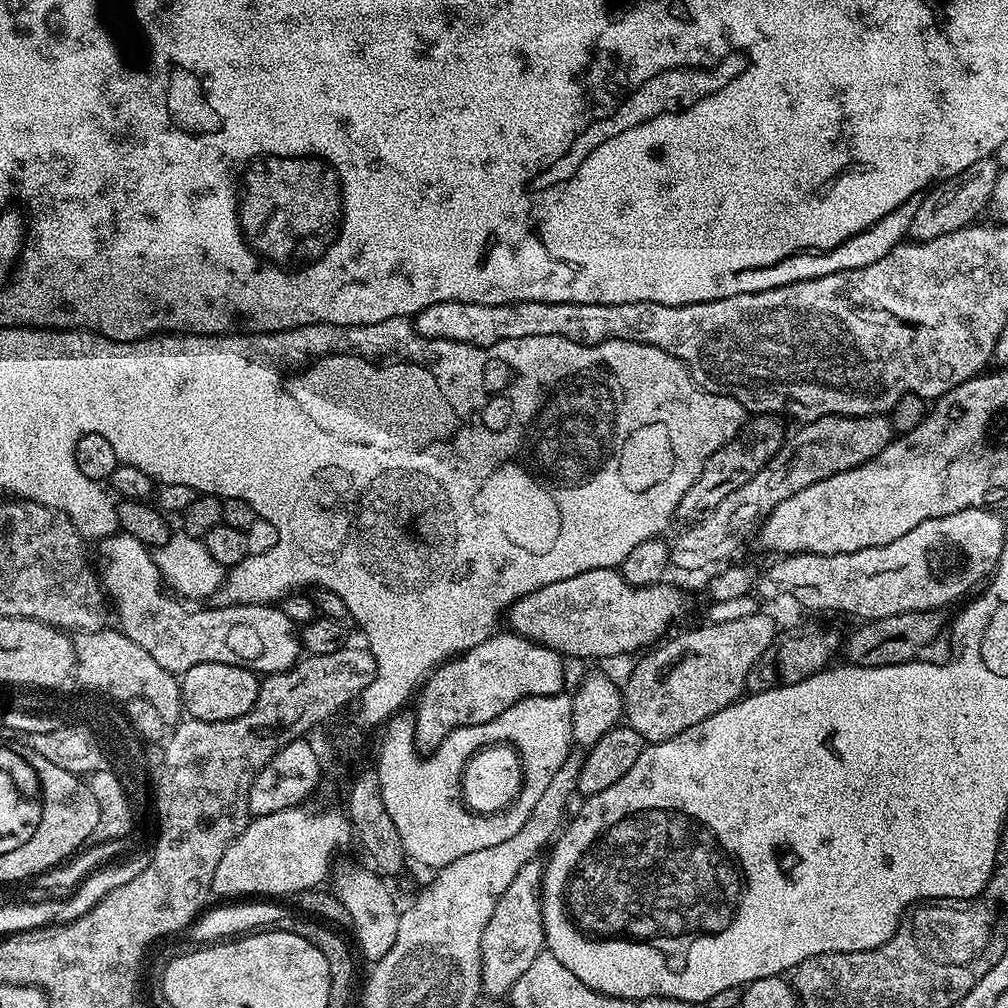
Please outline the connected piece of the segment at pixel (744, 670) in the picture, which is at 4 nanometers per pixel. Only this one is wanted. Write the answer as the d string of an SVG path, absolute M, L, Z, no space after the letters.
M758 610L746 618L734 618L734 622L704 622L701 623L701 628L680 632L673 640L665 639L651 650L645 651L639 657L641 660L633 666L628 681L622 684L623 715L626 717L627 727L633 728L649 745L657 744L682 734L682 730L690 730L690 726L698 726L698 722L735 703L745 689L744 682L750 666L754 666L754 662L758 662L758 658L762 658L762 654L766 654L772 647L772 643L768 641L768 624L772 620L769 613Z

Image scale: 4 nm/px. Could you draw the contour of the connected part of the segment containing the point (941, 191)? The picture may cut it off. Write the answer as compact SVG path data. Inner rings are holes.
M991 155L974 162L966 170L948 180L939 181L935 186L927 189L919 197L916 209L911 209L908 221L908 236L913 241L942 238L942 234L950 234L959 228L966 228L977 219L980 211L987 209L992 203L994 186L1000 177L1001 167Z

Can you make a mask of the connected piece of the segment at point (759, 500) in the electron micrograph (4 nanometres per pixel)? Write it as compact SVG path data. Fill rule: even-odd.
M887 415L875 416L823 416L817 420L807 421L796 433L789 435L784 444L774 453L773 457L748 482L738 487L732 494L727 494L710 514L696 523L689 523L685 532L670 544L670 564L673 569L681 568L684 572L700 572L727 556L732 556L740 548L740 543L748 535L755 533L764 519L786 498L794 498L798 490L806 490L806 486L814 486L814 482L822 482L822 478L830 478L834 474L842 474L842 470L850 470L870 462L894 439L894 429Z

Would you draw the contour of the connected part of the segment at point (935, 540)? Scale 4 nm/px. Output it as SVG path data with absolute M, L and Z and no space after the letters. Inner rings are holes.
M967 508L954 514L946 514L942 518L918 522L918 526L910 530L910 534L902 534L902 538L894 538L894 542L886 542L886 546L854 550L850 554L796 552L792 556L780 556L773 559L776 561L765 572L763 570L757 575L754 592L757 597L765 596L768 600L775 596L789 596L810 610L846 612L861 621L900 613L937 611L959 596L967 597L976 583L979 585L985 578L993 575L1002 554L1002 542L1006 538L1004 524L996 514L987 508Z

